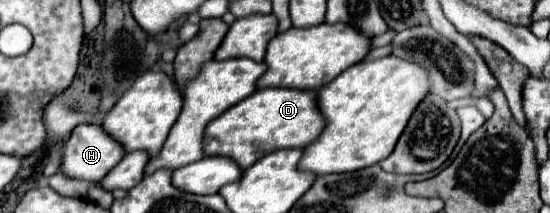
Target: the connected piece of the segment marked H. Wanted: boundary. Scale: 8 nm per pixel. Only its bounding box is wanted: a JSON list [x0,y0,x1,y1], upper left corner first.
[62,125,126,183]

